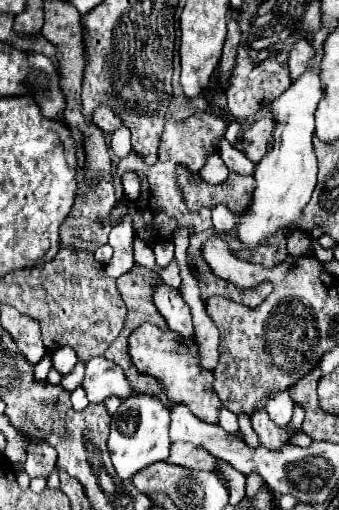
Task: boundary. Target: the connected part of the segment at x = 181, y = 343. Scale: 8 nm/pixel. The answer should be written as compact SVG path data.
M141 324L129 336L129 356L141 374L155 376L165 386L165 394L173 404L185 404L199 420L217 424L221 400L211 388L215 376L211 370L201 368L195 340L183 338L177 332L165 332L153 324Z

